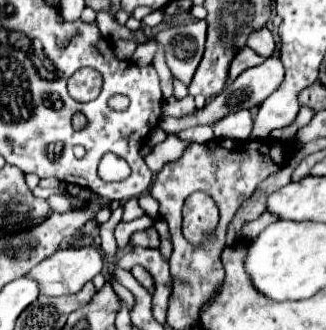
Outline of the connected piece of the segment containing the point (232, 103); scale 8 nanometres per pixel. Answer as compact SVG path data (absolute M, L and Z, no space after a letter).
M268 57L262 65L246 69L228 87L224 87L224 91L220 95L216 95L214 99L210 99L202 109L196 109L194 113L184 115L184 117L162 117L160 119L160 127L166 133L178 133L178 131L184 131L184 129L190 129L190 127L198 127L198 125L214 125L220 119L224 119L226 113L230 113L234 109L254 109L254 107L262 105L262 101L282 83L282 79L284 79L282 61L278 57Z

